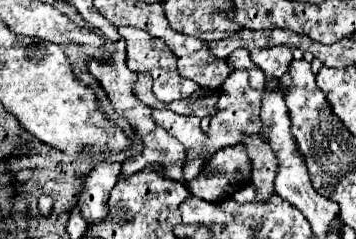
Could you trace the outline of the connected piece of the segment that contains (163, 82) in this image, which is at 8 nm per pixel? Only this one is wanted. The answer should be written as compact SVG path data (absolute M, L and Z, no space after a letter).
M119 27L121 29L121 37L127 43L127 67L141 71L141 73L151 73L153 75L153 93L159 101L163 103L171 103L175 99L185 99L191 93L195 93L199 89L197 83L193 83L191 79L185 79L179 75L177 71L177 63L175 63L175 55L167 49L167 45L161 39L155 39L151 35L147 35L141 29L133 29L133 27Z

